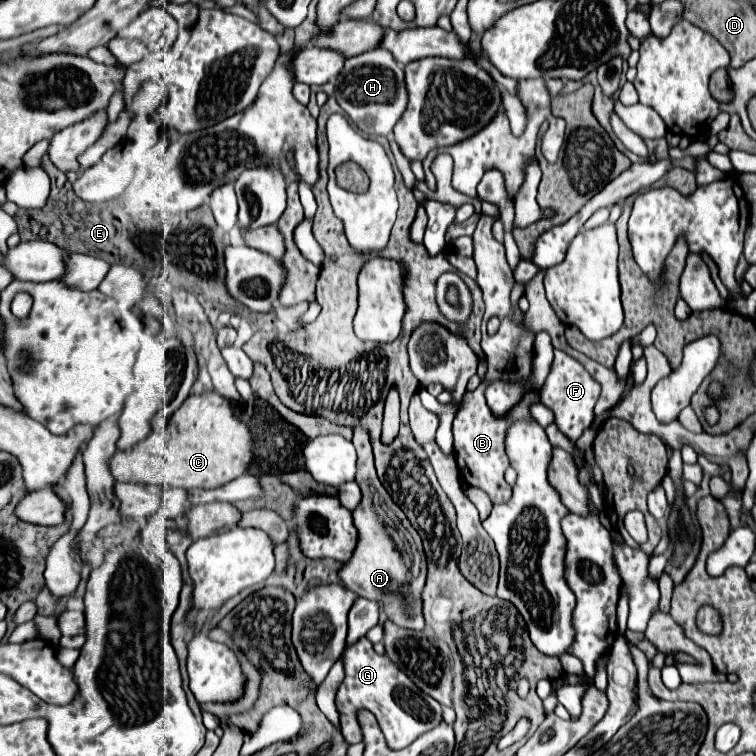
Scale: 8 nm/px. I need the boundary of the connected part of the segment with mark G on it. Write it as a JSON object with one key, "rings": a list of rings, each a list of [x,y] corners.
{"rings":[[[360,638],[354,646],[344,650],[344,668],[346,678],[336,694],[336,708],[348,744],[362,742],[362,730],[358,724],[358,710],[362,708],[370,710],[376,716],[390,748],[406,748],[418,736],[442,722],[440,702],[422,692],[404,672],[400,672],[400,668],[396,668],[396,664],[388,660],[388,656],[376,654],[370,640]]]}

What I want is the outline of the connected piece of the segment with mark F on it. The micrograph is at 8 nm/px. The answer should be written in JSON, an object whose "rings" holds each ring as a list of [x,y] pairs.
{"rings":[[[554,350],[552,370],[550,370],[544,386],[540,388],[540,402],[554,410],[554,418],[556,418],[554,422],[570,440],[578,440],[580,434],[584,432],[584,428],[588,428],[592,424],[594,404],[596,404],[598,396],[600,396],[600,384],[586,372],[586,368],[578,360],[568,356],[566,352]]]}

